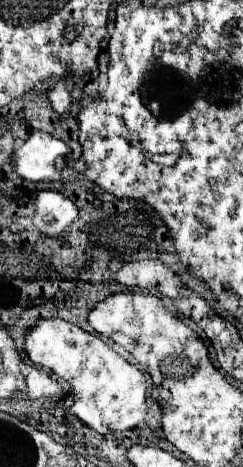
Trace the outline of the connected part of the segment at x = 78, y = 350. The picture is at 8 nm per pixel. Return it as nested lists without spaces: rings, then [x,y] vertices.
[[[40,319],[28,331],[24,349],[34,365],[50,369],[72,385],[74,405],[70,413],[92,431],[106,435],[134,429],[146,421],[146,375],[96,335],[64,319]]]

